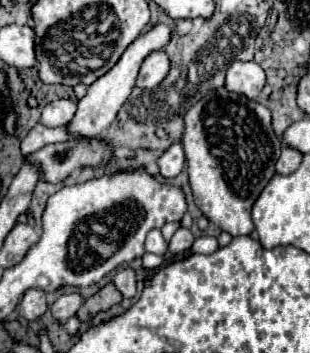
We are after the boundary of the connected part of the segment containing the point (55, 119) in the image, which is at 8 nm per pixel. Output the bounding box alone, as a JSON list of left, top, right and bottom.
[42,100,76,128]

